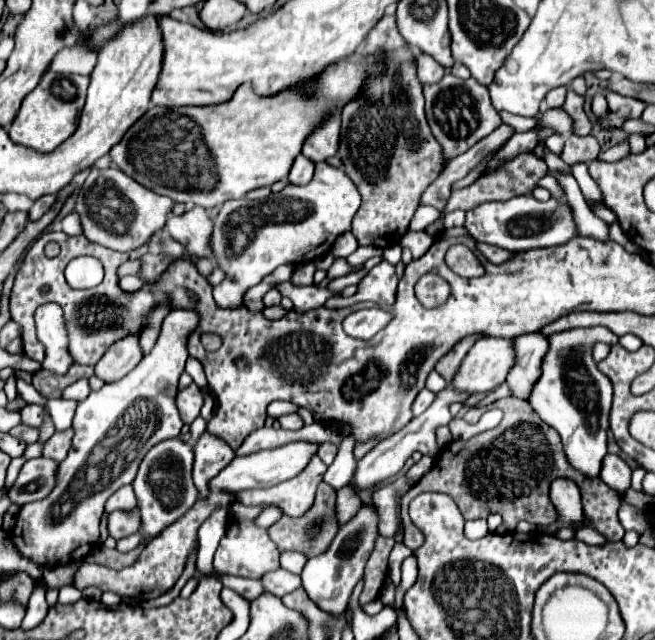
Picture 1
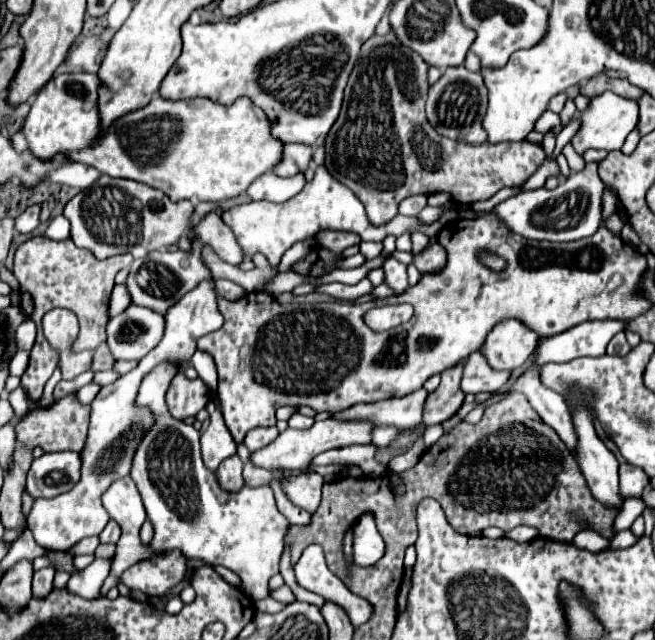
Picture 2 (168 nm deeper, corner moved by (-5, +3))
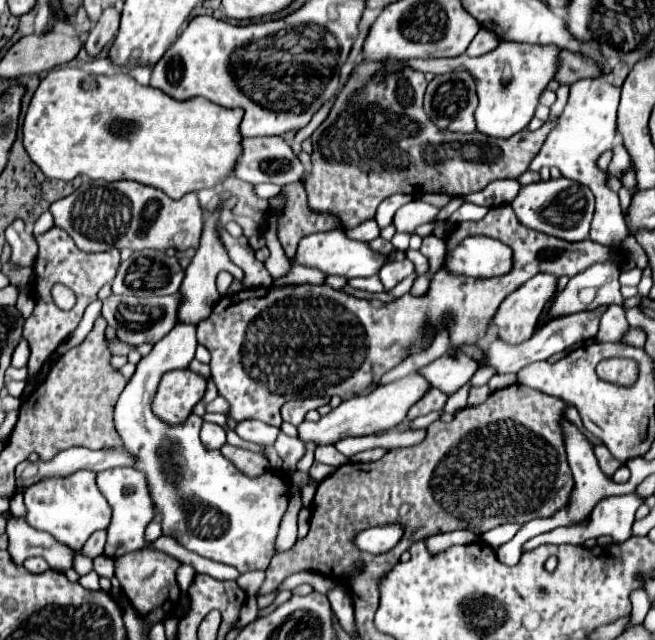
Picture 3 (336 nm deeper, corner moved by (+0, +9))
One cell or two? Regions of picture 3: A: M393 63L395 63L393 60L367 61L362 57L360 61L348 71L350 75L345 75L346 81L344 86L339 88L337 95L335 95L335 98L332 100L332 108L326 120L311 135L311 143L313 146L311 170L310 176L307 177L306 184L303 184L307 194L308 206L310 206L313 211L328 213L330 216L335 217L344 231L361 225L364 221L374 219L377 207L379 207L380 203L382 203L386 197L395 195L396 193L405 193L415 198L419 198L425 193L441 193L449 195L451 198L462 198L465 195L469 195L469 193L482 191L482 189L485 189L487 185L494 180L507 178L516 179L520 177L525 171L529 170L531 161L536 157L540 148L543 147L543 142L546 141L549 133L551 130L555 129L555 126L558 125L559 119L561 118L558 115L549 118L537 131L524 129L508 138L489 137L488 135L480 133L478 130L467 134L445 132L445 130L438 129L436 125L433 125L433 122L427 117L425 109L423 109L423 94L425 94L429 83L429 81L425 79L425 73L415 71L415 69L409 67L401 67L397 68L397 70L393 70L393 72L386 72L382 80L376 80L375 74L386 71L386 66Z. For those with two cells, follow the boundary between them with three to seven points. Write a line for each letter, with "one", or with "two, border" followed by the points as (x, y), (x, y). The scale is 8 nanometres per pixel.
A: one

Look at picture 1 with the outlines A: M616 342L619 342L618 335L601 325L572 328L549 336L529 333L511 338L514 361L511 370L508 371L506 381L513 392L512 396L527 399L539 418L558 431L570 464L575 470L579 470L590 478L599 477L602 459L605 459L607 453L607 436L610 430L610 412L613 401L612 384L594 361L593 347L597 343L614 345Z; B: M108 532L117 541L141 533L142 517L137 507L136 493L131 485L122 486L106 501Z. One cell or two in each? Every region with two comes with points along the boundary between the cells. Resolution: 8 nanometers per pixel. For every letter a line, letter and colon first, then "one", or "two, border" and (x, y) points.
A: two, border (547, 336), (546, 350), (542, 356), (540, 372), (530, 387), (527, 398)
B: two, border (136, 507), (129, 510), (118, 509), (109, 513)

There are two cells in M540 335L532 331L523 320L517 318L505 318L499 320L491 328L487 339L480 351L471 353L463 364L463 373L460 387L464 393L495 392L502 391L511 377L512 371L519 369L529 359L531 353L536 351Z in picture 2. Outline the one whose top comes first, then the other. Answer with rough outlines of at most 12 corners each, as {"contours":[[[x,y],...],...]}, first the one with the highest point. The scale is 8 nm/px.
{"contours":[[[505,318],[480,350],[494,369],[515,371],[540,335]],[[483,352],[463,364],[464,393],[502,391],[512,371],[491,367]]]}

